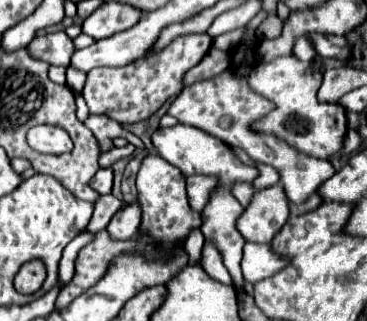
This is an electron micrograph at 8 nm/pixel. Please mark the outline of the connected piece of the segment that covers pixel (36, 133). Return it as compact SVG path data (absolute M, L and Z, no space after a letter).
M37 125L27 133L27 143L35 151L43 153L61 153L61 151L71 151L73 143L67 131L57 125Z

